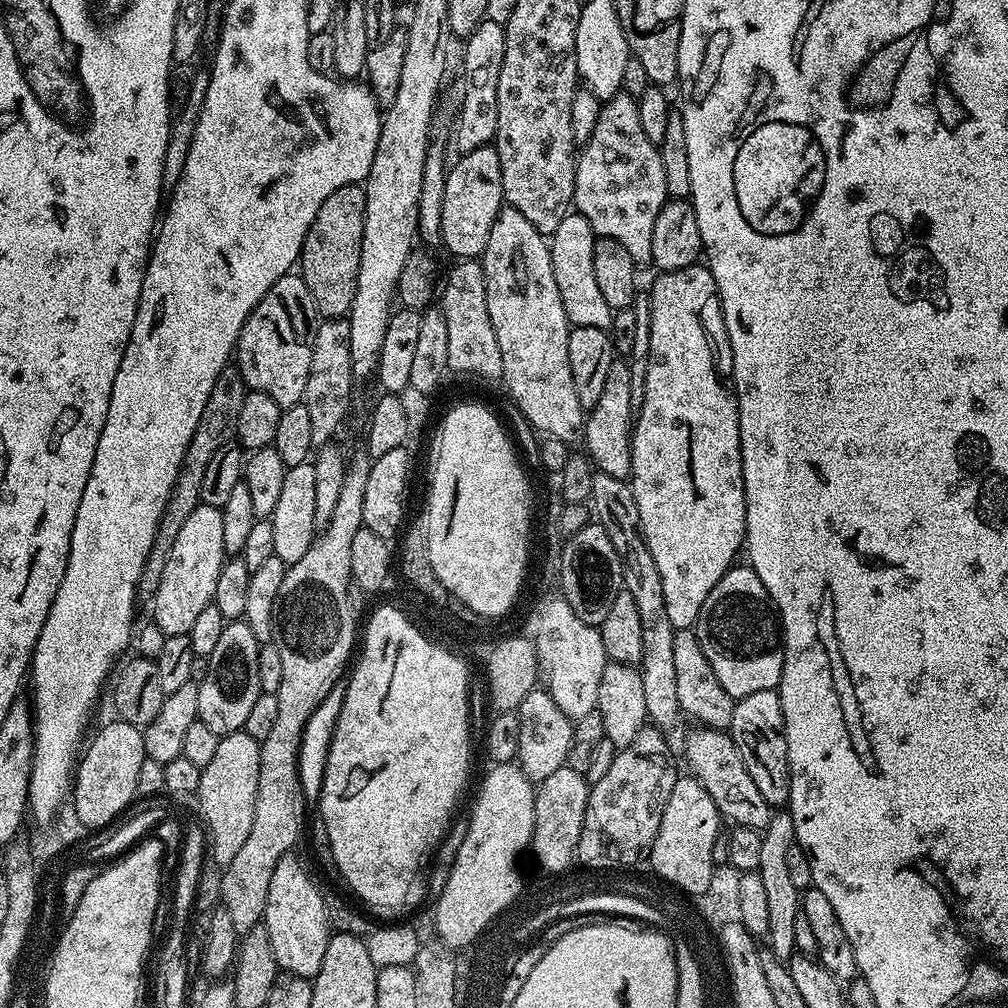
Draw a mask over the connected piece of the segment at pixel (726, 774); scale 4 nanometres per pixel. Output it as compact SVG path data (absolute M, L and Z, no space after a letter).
M694 728L686 738L684 754L689 773L696 777L700 785L710 794L711 800L723 819L732 820L733 825L746 825L752 829L763 831L772 817L772 808L762 794L758 793L757 786L742 762L731 737L720 730Z

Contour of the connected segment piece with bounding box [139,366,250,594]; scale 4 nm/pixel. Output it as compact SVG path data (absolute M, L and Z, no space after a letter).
M232 366L225 368L224 373L217 378L214 390L210 390L210 398L206 402L206 410L202 410L202 418L198 422L198 430L194 432L194 438L190 440L184 465L178 474L176 485L168 499L168 509L164 512L160 529L156 535L156 547L148 555L148 561L144 567L144 576L140 579L139 591L141 593L155 594L158 590L158 582L162 578L164 563L168 561L168 553L172 551L174 538L178 534L178 530L182 530L182 522L186 522L186 518L190 518L190 514L194 514L194 510L201 503L202 477L206 475L206 466L209 465L210 458L214 458L214 450L222 450L222 446L226 446L236 440L238 418L242 415L242 404L249 390L239 371Z

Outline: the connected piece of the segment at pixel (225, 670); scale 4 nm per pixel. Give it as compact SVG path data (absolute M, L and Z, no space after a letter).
M241 618L225 623L222 635L214 650L206 657L208 669L198 681L198 718L214 730L214 734L225 736L241 731L250 715L250 709L260 697L260 679L258 678L258 654L262 641L254 638L248 621Z

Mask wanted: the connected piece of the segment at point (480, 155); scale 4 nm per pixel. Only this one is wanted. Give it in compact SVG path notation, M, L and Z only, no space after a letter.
M489 146L486 148L479 148L478 150L470 150L463 153L459 157L460 161L453 163L448 170L448 177L446 178L446 190L444 191L444 197L442 198L442 218L440 219L440 240L442 244L445 244L450 251L456 255L456 258L480 258L483 257L486 250L486 242L490 242L490 230L494 226L494 222L498 218L500 209L505 207L506 201L504 198L504 187L502 186L502 166L500 165L500 159L496 153L495 147Z

